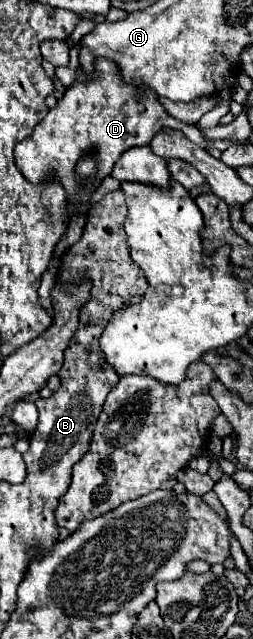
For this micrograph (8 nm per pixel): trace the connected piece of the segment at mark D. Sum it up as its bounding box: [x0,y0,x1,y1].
[16,59,234,203]

